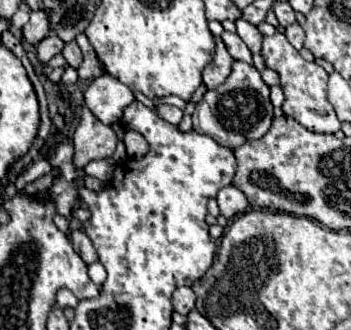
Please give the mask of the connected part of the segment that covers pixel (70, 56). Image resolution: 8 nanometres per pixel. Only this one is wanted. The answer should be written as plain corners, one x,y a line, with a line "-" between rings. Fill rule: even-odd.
68,42
68,44
64,46
62,54
64,54
64,58
68,60
70,66
74,66
74,68
80,66
80,62
82,62
82,50
80,50
80,46
78,46
76,42

